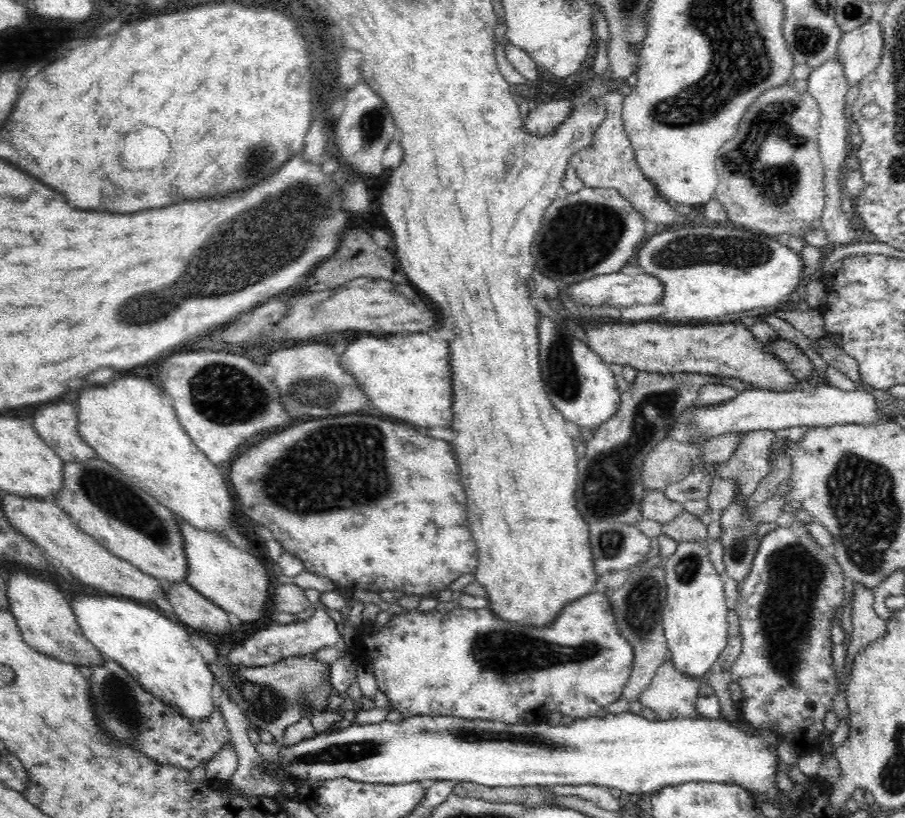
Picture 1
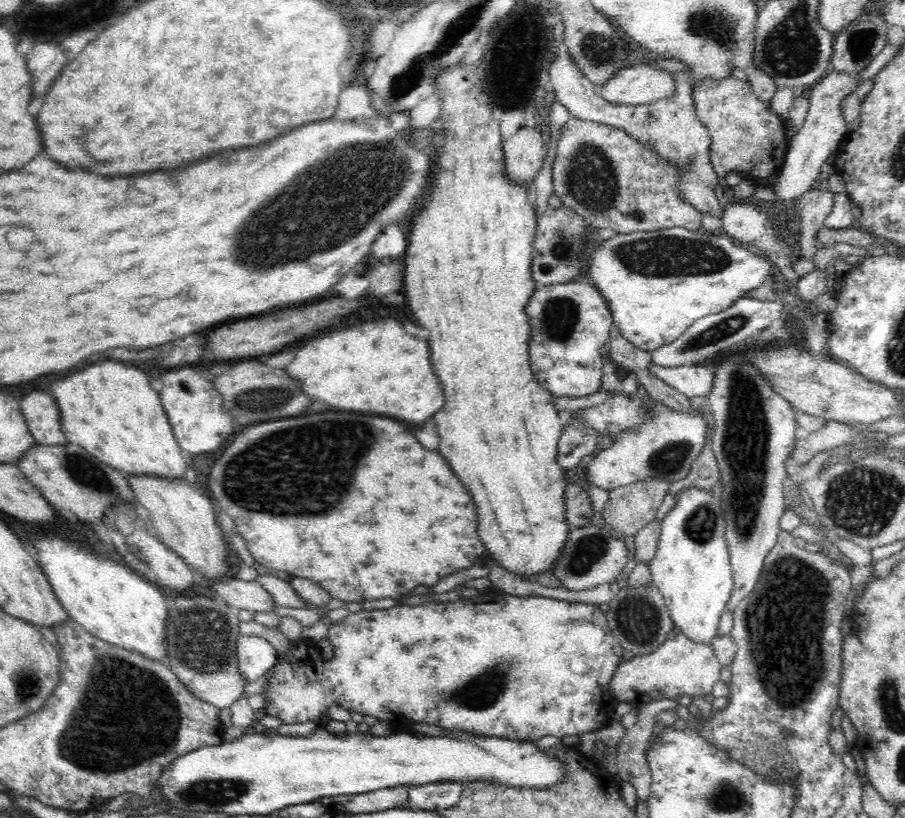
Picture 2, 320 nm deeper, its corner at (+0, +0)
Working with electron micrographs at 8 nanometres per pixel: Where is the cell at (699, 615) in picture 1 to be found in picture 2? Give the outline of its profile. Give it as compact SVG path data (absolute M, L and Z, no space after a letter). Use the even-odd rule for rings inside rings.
M700 488L679 492L676 504L661 520L661 529L656 554L649 562L653 584L662 593L675 628L698 643L710 641L717 636L719 620L727 607L734 580L720 497L712 496L711 492Z

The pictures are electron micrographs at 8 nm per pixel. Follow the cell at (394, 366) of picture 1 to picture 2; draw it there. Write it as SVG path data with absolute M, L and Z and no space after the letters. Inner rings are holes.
M394 318L362 322L352 328L340 328L324 332L322 336L312 336L296 342L295 358L285 371L290 378L299 382L302 392L310 399L326 400L326 404L342 410L362 410L376 412L392 418L402 418L410 422L424 422L444 406L444 393L439 378L432 370L428 342L406 334L400 322Z

